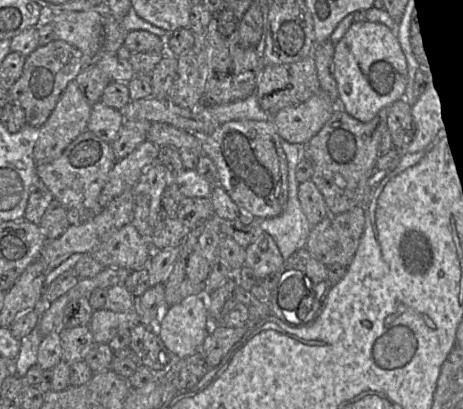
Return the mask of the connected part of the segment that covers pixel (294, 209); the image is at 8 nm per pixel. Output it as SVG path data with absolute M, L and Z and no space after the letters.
M281 138L281 145L288 163L288 200L284 211L276 217L259 221L261 229L268 233L284 260L294 252L305 248L312 225L307 220L298 200L299 184L296 168L302 159L302 145L291 144Z

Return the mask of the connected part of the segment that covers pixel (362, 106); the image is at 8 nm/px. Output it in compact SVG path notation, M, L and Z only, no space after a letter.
M369 21L353 23L335 45L333 62L339 108L355 119L369 122L381 109L404 99L408 80L407 53L386 25Z

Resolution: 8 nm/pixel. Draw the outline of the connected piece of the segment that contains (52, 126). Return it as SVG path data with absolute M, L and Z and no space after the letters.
M76 81L68 83L47 121L42 125L33 149L36 165L46 164L87 130L91 103L81 92Z

